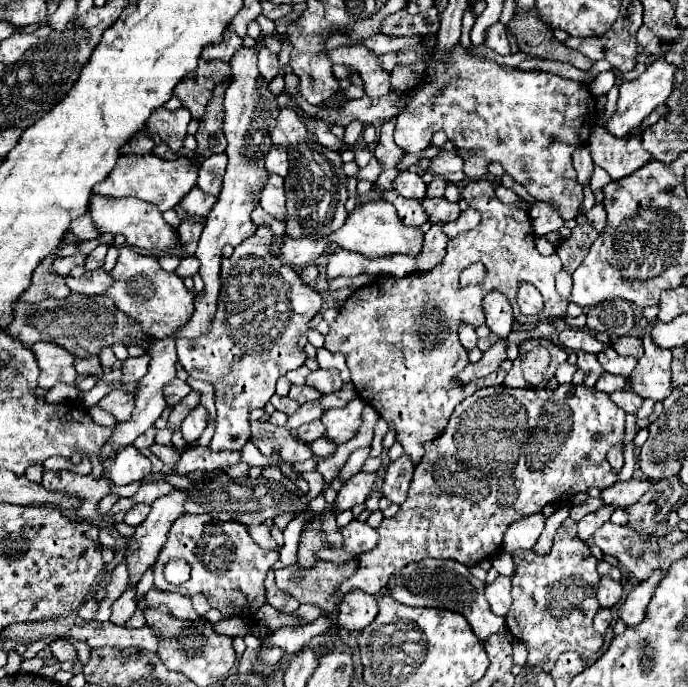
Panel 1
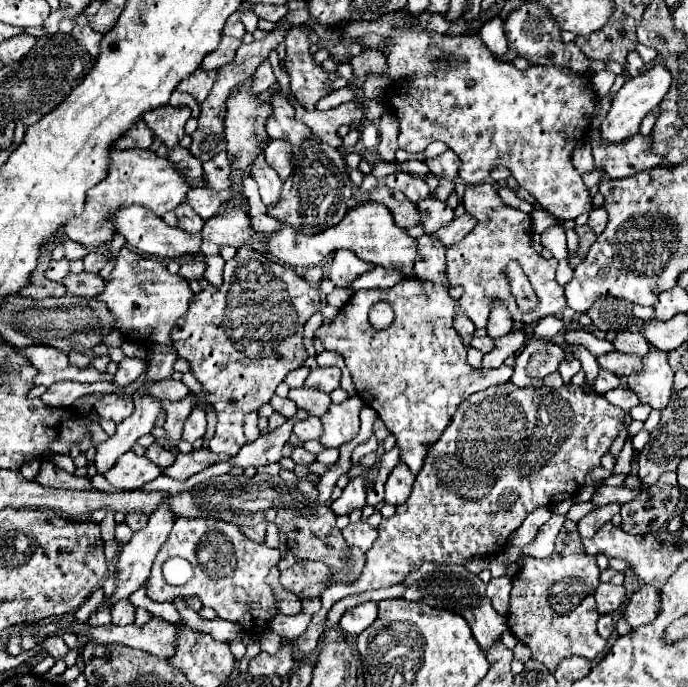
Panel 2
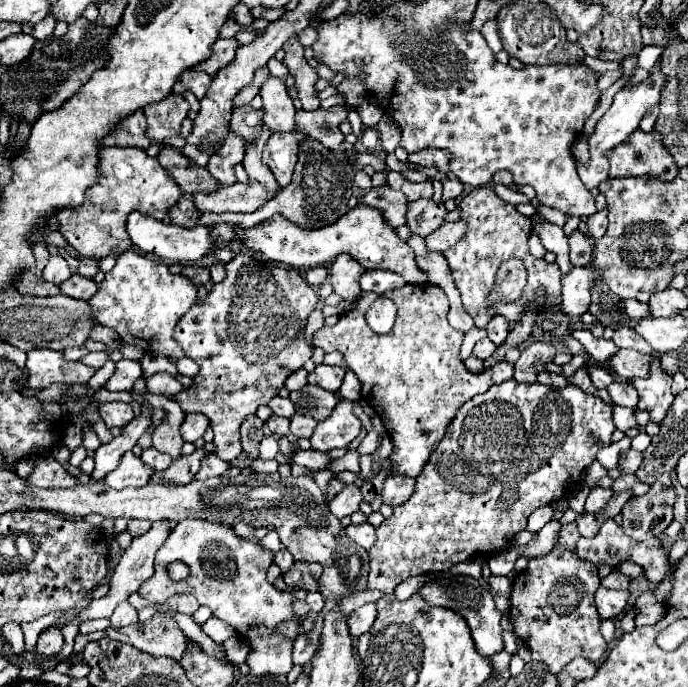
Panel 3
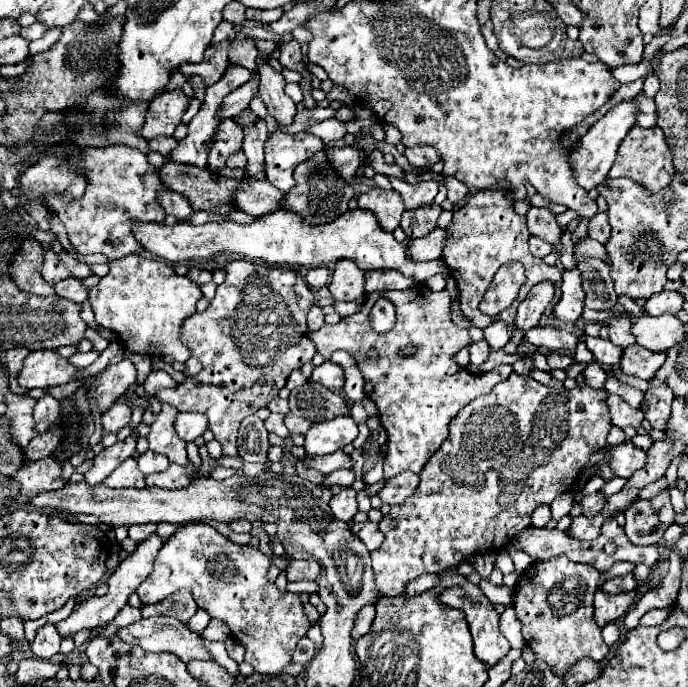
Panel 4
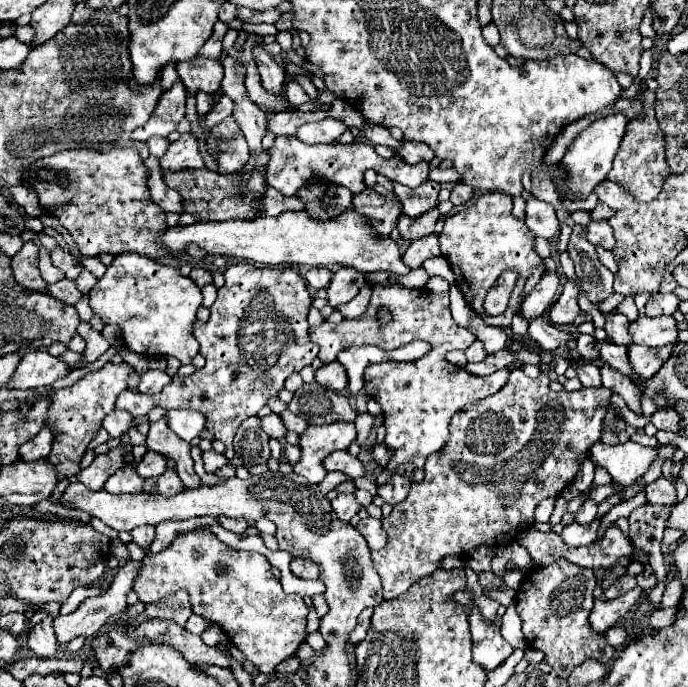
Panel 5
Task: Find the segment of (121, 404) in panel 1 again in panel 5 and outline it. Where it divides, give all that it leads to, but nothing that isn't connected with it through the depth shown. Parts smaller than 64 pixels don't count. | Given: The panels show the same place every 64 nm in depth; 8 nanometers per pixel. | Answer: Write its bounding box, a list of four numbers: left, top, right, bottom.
[102,410,132,438]

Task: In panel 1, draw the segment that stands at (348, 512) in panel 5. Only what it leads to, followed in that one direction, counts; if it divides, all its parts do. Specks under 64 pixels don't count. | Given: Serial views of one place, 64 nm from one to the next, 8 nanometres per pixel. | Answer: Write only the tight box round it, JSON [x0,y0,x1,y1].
[334,472,378,512]

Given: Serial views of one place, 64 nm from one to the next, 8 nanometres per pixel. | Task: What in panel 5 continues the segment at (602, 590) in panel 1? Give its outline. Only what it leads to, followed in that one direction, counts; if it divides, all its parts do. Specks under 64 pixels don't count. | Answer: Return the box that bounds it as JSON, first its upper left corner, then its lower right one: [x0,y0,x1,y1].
[588,586,642,634]

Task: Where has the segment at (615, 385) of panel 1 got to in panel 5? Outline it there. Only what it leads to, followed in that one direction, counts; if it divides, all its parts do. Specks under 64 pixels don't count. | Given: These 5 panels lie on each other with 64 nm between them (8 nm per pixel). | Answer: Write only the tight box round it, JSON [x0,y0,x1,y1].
[574,360,602,388]

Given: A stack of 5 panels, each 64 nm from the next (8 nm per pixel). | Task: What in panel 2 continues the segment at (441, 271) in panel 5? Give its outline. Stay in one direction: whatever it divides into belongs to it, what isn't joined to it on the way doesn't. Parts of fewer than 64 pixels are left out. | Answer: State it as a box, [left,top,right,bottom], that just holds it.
[112,202,416,278]

